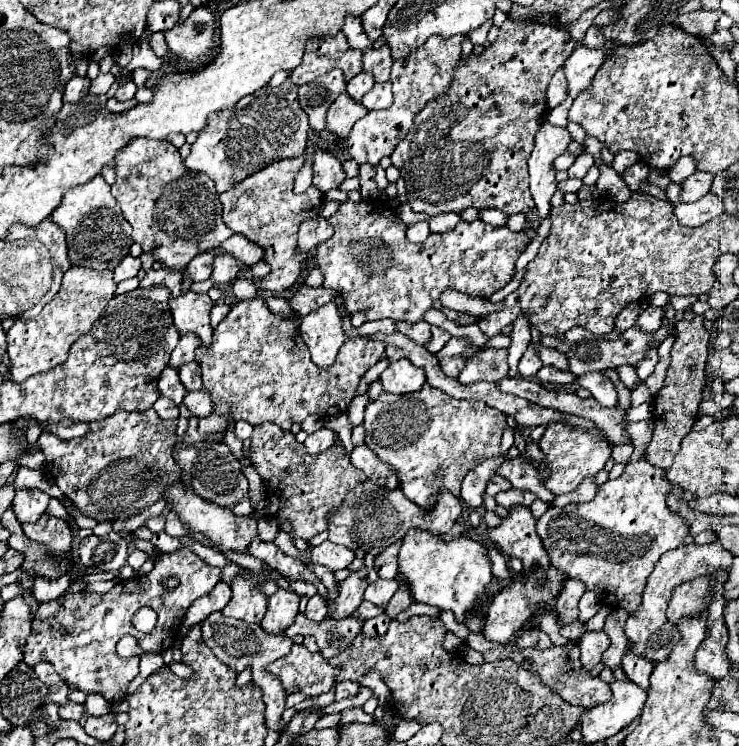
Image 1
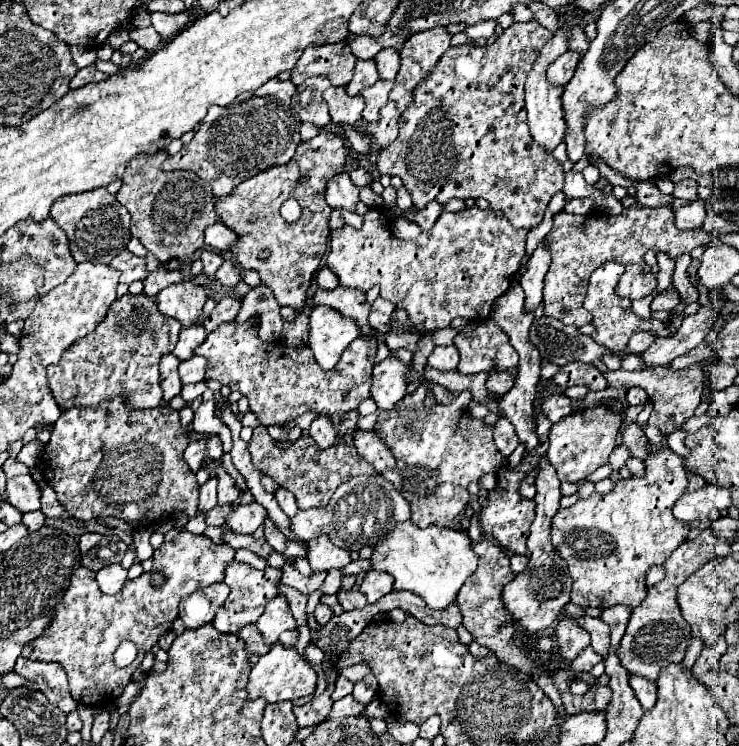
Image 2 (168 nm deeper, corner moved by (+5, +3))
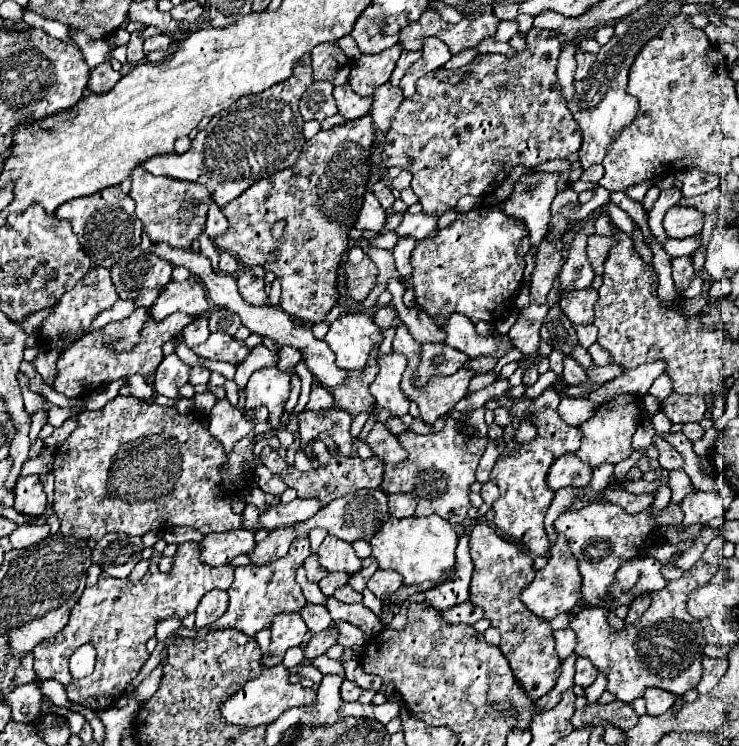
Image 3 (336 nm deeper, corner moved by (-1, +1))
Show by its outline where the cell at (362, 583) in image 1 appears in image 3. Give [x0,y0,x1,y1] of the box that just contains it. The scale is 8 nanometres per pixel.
[301,604,331,632]

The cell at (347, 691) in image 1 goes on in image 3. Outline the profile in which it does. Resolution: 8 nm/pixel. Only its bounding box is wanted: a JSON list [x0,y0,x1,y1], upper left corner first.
[341,680,361,702]

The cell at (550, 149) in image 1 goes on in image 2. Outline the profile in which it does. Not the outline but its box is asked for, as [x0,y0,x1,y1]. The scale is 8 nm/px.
[525,18,579,154]

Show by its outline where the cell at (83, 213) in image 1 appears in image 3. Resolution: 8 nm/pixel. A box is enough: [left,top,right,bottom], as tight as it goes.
[55,186,143,268]

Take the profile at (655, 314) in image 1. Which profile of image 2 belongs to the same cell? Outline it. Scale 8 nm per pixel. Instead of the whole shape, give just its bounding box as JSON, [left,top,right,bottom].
[651,290,679,310]

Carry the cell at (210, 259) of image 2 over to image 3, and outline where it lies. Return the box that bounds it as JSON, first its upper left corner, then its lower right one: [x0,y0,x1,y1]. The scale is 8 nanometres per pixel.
[219,252,239,274]

